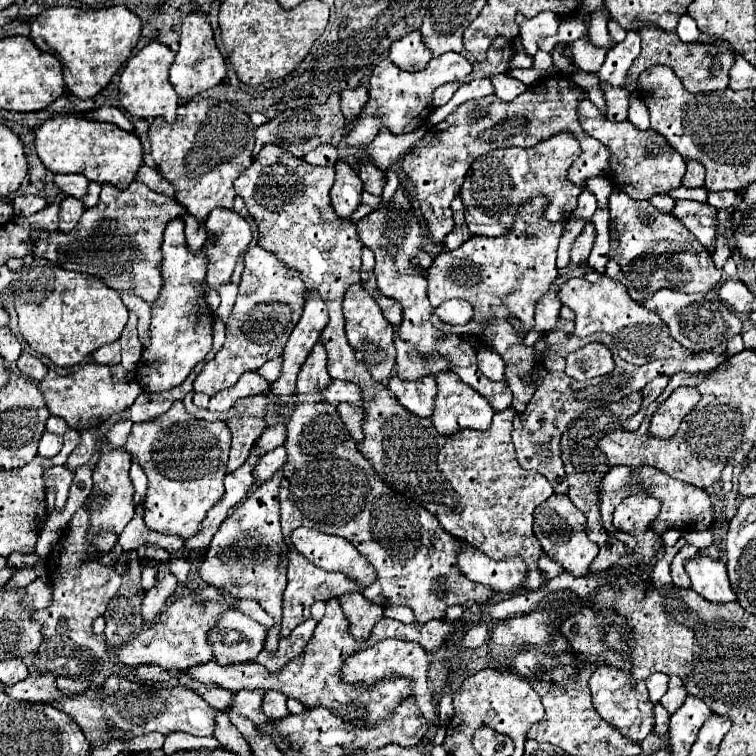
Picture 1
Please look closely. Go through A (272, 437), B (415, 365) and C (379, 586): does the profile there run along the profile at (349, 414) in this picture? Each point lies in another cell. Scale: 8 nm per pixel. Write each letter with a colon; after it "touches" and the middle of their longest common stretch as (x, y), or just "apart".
A: apart
B: apart
C: touches (344, 425)

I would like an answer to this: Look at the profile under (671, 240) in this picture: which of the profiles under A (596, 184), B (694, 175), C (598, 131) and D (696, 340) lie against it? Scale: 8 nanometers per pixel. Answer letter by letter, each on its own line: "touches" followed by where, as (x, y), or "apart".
A: touches (608, 198)
B: apart
C: touches (630, 196)
D: touches (677, 291)

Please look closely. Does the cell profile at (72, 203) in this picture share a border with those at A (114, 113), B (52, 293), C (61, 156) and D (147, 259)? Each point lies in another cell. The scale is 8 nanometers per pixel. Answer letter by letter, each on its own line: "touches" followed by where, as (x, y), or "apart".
A: apart
B: apart
C: apart
D: touches (79, 219)

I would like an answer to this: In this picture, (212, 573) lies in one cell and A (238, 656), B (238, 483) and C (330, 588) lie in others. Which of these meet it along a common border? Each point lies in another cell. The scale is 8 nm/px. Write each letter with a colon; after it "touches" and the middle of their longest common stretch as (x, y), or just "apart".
A: touches (265, 639)
B: touches (224, 520)
C: touches (282, 600)

